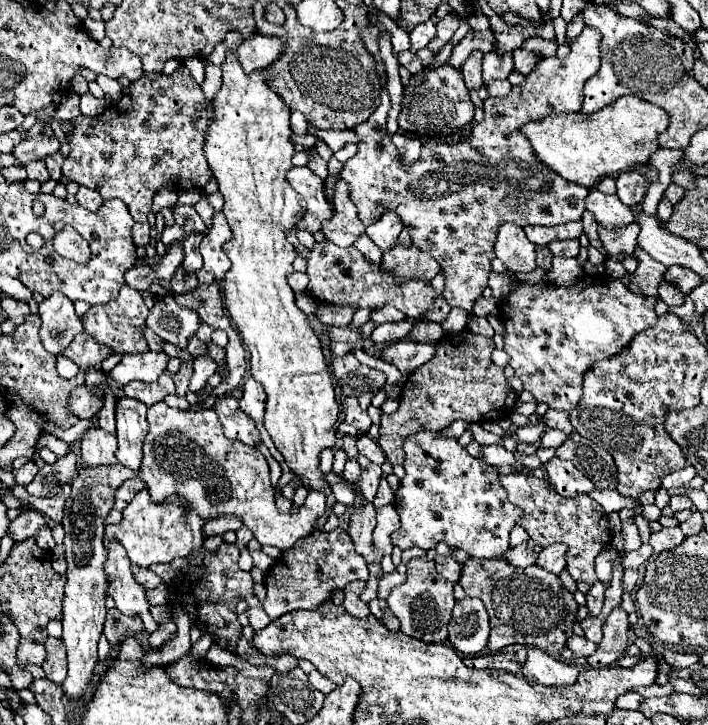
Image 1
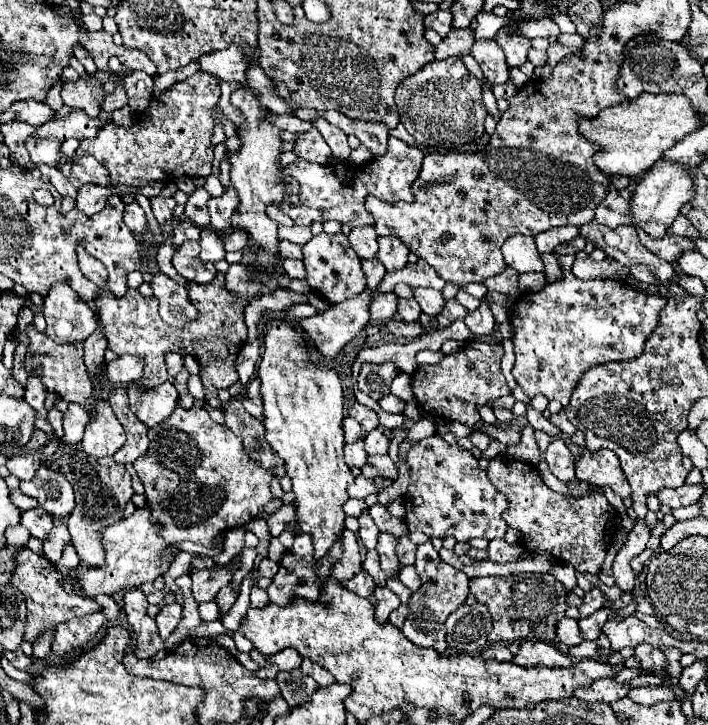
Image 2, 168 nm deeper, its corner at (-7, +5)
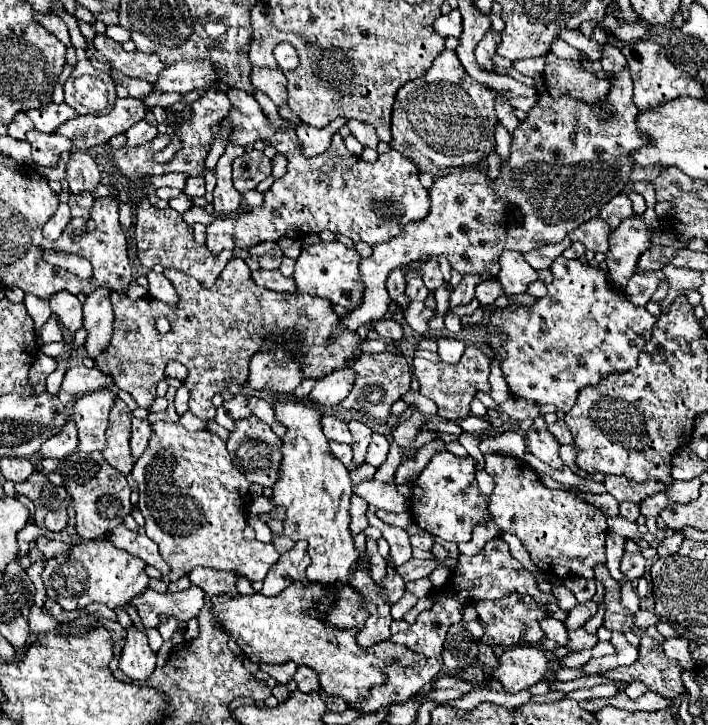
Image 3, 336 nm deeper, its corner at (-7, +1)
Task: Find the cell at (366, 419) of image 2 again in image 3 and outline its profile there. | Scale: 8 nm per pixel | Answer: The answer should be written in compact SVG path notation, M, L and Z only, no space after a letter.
M351 420L351 422L349 422L349 430L351 430L351 434L353 434L353 444L351 444L351 446L353 446L353 452L355 452L353 464L349 466L349 470L353 470L355 466L359 466L359 464L365 462L365 452L367 452L367 446L369 446L369 442L371 442L373 430L371 430L367 424L359 422L359 420Z

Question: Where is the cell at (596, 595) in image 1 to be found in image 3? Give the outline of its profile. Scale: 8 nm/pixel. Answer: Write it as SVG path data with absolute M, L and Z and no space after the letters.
M587 600L587 602L583 602L583 604L577 604L577 606L569 612L569 616L567 616L567 620L565 620L563 624L565 624L569 630L581 628L595 612L597 612L597 604L595 604L593 600Z

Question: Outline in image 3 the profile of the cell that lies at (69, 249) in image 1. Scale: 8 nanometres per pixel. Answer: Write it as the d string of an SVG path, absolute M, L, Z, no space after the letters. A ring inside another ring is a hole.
M233 258L223 274L217 278L213 288L203 288L195 282L195 278L189 278L187 274L181 274L179 270L165 269L165 276L172 282L179 292L179 306L173 310L165 302L159 302L155 298L139 298L139 300L129 300L127 294L117 294L111 292L111 302L113 302L113 312L115 312L115 322L113 322L113 338L109 342L109 348L97 356L97 368L111 374L115 378L115 386L119 390L129 392L135 402L141 408L151 408L155 402L155 388L157 382L165 378L165 366L171 360L177 360L189 368L189 378L185 380L185 386L191 390L191 400L189 400L189 410L199 416L201 420L211 420L215 416L215 406L211 398L231 384L243 384L247 378L247 366L251 356L261 348L263 336L275 330L299 330L303 340L293 348L297 358L303 364L305 378L323 378L331 374L333 370L341 368L347 358L353 358L357 346L359 346L359 336L355 332L347 332L339 326L339 316L331 310L331 304L325 302L325 298L317 298L311 294L301 294L301 292L269 292L267 288L261 288L255 284L251 278L251 270L241 258ZM157 318L169 318L171 330L167 334L161 334L155 328ZM335 332L335 342L329 342L329 336Z

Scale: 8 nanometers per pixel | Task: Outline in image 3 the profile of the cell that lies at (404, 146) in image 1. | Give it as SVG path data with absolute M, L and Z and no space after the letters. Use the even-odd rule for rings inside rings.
M229 88L227 98L231 102L227 120L233 126L233 144L247 146L259 138L265 138L271 146L277 148L277 152L289 158L289 164L285 176L279 178L277 184L273 184L265 192L265 204L261 208L251 208L249 212L239 216L215 218L215 222L207 226L207 248L213 256L217 256L221 250L249 248L265 240L277 242L283 236L293 238L303 232L317 234L325 228L343 234L353 242L363 240L373 246L397 236L407 222L421 220L427 216L429 196L419 182L419 170L401 152L391 148L389 152L379 154L377 162L369 164L357 156L351 156L343 144L343 138L335 134L331 140L333 146L325 154L317 158L303 158L297 148L299 142L295 136L295 124L289 124L289 132L271 130L261 106L251 94L237 88ZM363 188L371 188L367 206L363 200L357 200L357 196L363 196ZM365 212L371 226L367 228L367 232L361 232L361 228L357 228L355 222L363 222Z

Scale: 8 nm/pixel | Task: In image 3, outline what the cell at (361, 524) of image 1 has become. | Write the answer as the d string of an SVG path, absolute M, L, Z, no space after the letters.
M387 566L387 576L379 584L387 590L391 604L395 604L405 594L405 582L403 582L403 578L397 574L397 570L393 566Z

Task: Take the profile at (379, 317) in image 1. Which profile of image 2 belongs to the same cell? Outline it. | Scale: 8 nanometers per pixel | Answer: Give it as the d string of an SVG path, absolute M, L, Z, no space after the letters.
M415 298L411 300L399 300L399 310L397 310L399 318L403 318L405 322L419 322L419 314L421 314L421 308L417 304Z

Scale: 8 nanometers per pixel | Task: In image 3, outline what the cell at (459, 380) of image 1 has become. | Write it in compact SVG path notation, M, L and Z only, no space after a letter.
M467 346L463 358L457 364L447 364L447 362L429 362L423 358L415 358L413 366L415 366L415 374L419 380L419 392L427 398L431 398L437 404L437 416L441 416L443 420L463 420L469 416L469 404L471 400L475 400L477 392L491 392L489 386L489 362L491 358L477 346Z

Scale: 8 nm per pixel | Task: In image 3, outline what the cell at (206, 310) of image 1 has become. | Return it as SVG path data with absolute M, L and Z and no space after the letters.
M253 270L251 272L253 280L257 282L257 286L265 286L267 290L273 290L273 292L293 292L297 290L293 278L285 278L279 270Z

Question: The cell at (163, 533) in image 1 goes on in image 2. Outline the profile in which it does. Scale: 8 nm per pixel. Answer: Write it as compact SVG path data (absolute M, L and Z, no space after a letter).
M149 508L135 510L129 518L123 518L121 522L109 526L101 534L101 542L105 546L105 564L103 566L89 566L85 562L79 562L77 568L69 572L69 584L83 590L87 598L95 598L97 594L113 596L121 590L137 588L145 582L153 582L157 576L167 572L171 560L175 556L163 556L163 550L167 548L165 542L161 542L161 536L157 534L159 526L153 526L149 522Z

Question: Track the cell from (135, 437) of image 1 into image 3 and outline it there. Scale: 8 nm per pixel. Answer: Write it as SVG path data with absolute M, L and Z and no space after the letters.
M117 397L109 413L107 428L107 448L103 450L103 458L123 474L131 474L135 464L129 438L131 438L131 410L121 398Z

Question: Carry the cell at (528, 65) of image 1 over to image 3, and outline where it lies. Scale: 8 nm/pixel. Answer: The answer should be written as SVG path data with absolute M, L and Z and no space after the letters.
M553 52L545 54L543 58L545 58L543 78L549 94L559 96L565 92L593 104L609 92L609 82L595 78L589 70L583 68L579 60L571 58L563 60Z

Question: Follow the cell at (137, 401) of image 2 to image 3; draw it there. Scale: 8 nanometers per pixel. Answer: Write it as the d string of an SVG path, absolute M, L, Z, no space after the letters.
M131 418L131 448L133 448L133 458L139 458L145 448L147 448L147 442L151 438L151 424L147 420L137 420L137 418Z

